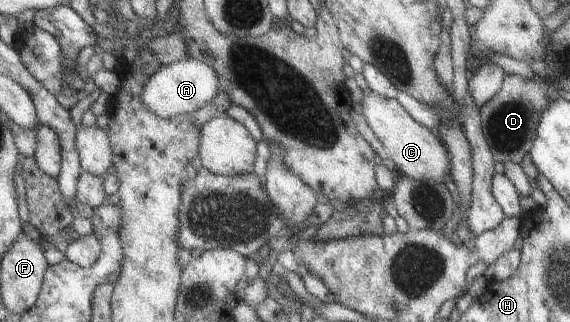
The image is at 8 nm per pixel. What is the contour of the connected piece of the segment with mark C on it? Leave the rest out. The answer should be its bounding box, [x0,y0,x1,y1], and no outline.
[360,91,452,184]

